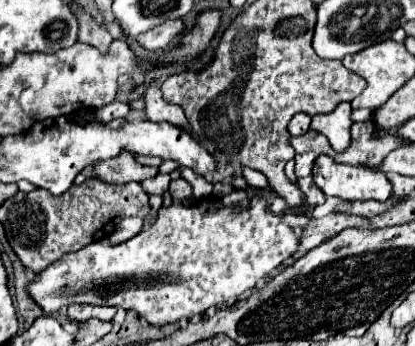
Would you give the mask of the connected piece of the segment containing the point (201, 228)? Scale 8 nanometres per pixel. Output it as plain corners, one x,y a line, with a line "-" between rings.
210,195
188,207
180,203
162,207
160,217
150,229
144,229
120,245
112,245
108,239
102,239
76,253
66,253
62,259
48,265
48,269
40,271
38,279
30,281
26,291
48,315
74,303
108,305
134,311
150,325
162,327
178,323
180,319
204,315
210,307
222,307
236,301
244,291
254,289
258,279
270,275
288,257
292,257
298,251
298,245
300,237
284,221
284,213
272,213
262,195
254,195
246,209
224,207
218,195

